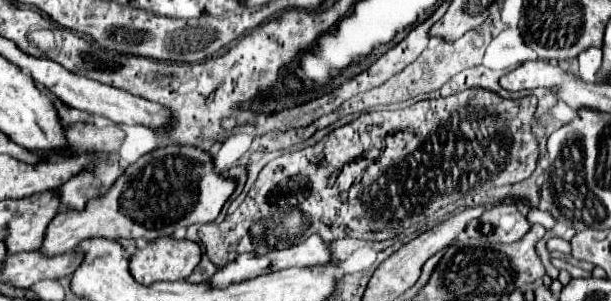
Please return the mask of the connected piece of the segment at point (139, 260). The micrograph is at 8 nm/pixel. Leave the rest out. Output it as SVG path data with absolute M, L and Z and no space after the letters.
M156 238L130 256L130 274L140 284L186 280L200 262L200 246L196 242Z

